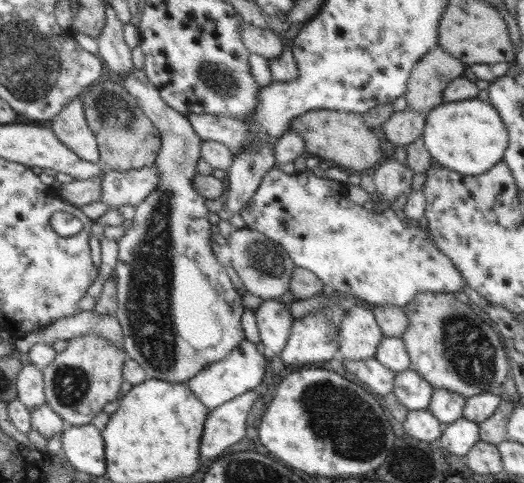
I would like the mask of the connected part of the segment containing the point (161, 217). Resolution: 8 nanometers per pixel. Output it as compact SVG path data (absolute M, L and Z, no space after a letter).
M132 69L132 73L122 81L122 86L126 91L134 97L138 102L138 107L142 109L143 114L156 127L159 138L160 148L158 148L158 156L156 156L156 162L154 165L159 171L159 184L157 188L146 196L146 199L142 200L142 203L136 205L136 215L132 219L132 226L129 229L124 230L124 235L117 242L118 244L118 256L116 262L116 275L117 281L117 312L115 317L119 321L123 331L123 350L134 361L140 364L140 367L144 369L148 378L161 379L170 383L186 383L189 379L192 379L203 367L210 366L214 362L220 361L227 357L227 355L245 338L244 330L240 320L242 313L246 310L242 304L242 296L238 295L234 285L230 281L230 277L224 270L224 264L217 259L217 254L213 250L212 234L210 232L210 222L208 222L208 216L210 211L206 208L205 197L202 197L194 188L192 178L197 173L197 162L201 159L201 146L203 140L196 135L190 120L182 115L179 111L172 109L161 97L158 91L154 88L154 85L148 81L143 70Z

